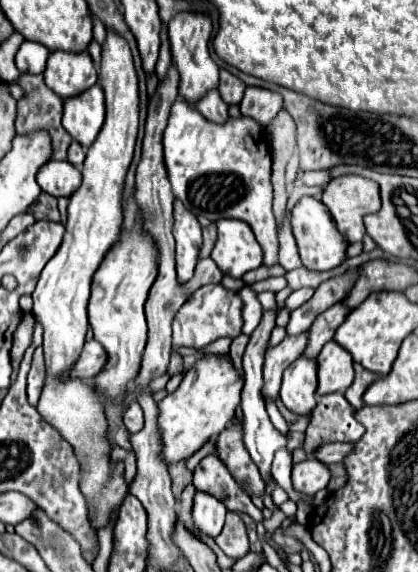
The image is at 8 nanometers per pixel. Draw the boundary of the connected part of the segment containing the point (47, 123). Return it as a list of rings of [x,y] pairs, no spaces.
[[[23,74],[19,84],[25,90],[25,98],[17,104],[17,132],[25,134],[29,130],[47,130],[53,140],[53,158],[63,160],[73,140],[61,126],[63,100],[47,88],[43,74]]]

